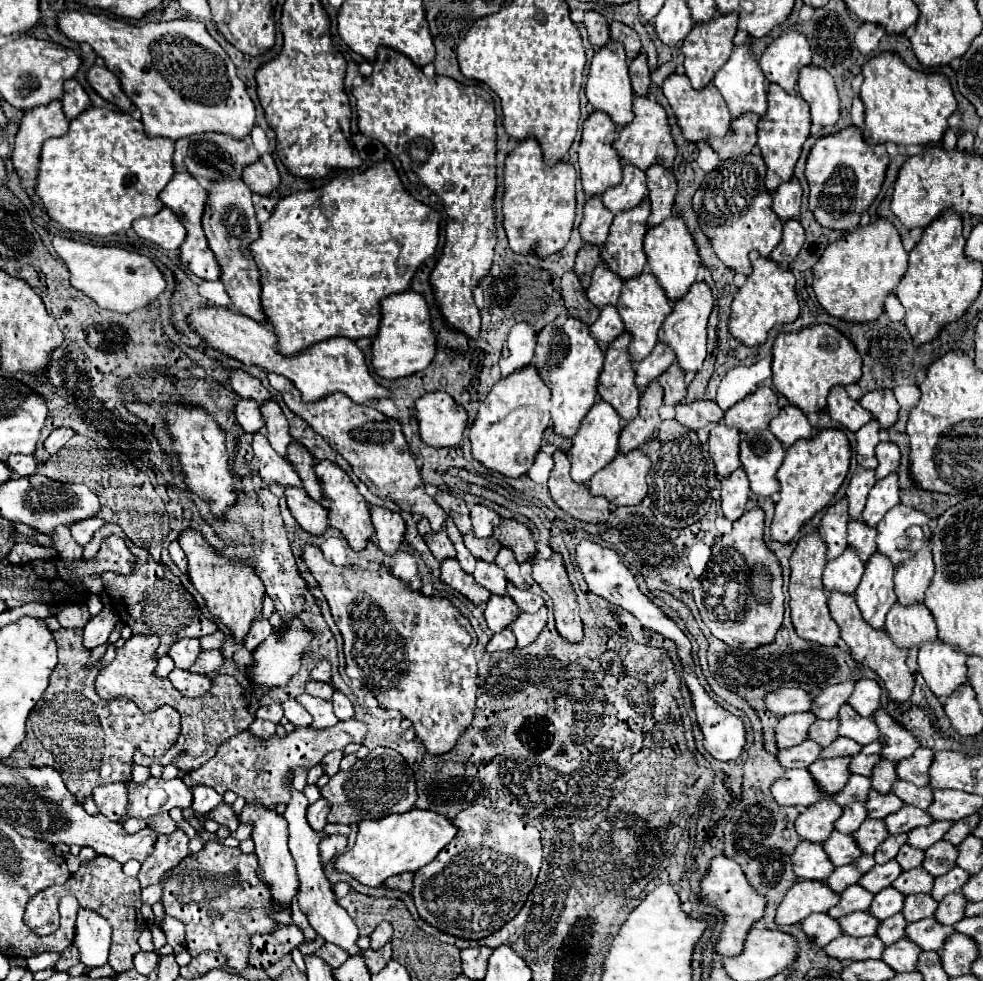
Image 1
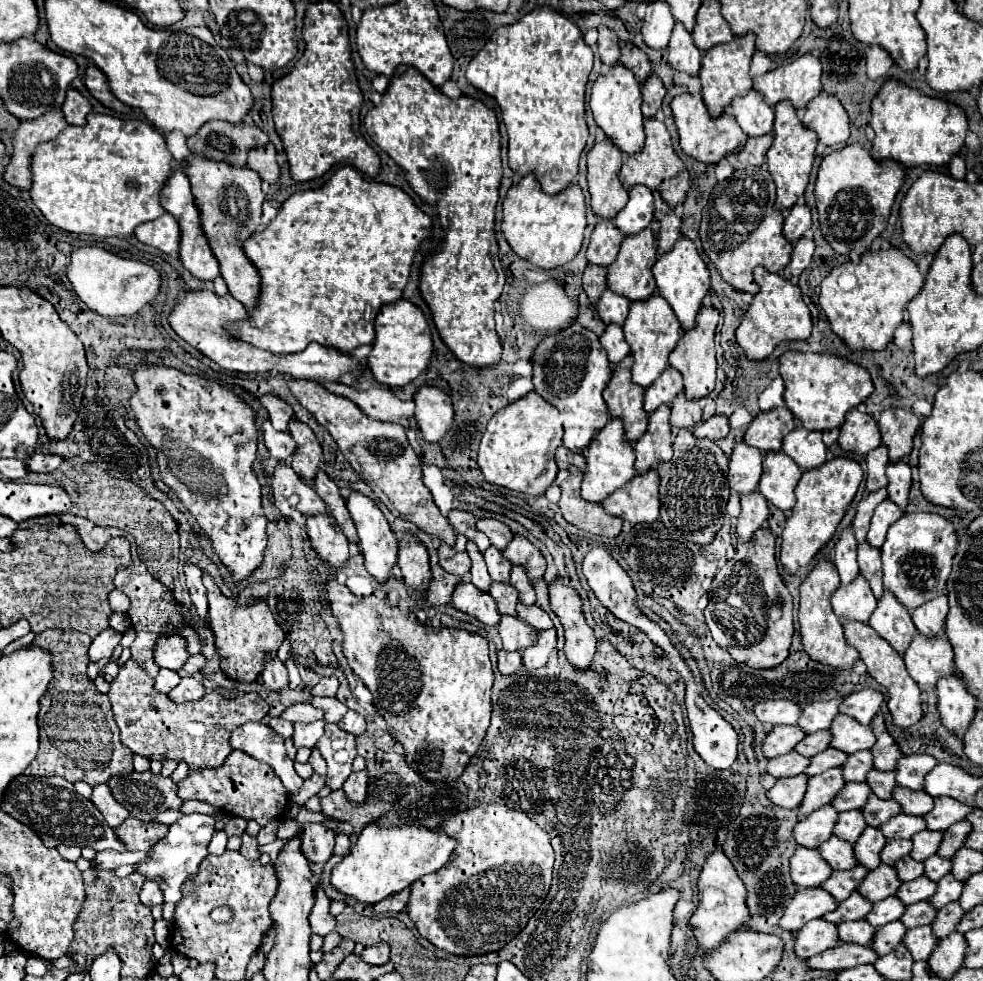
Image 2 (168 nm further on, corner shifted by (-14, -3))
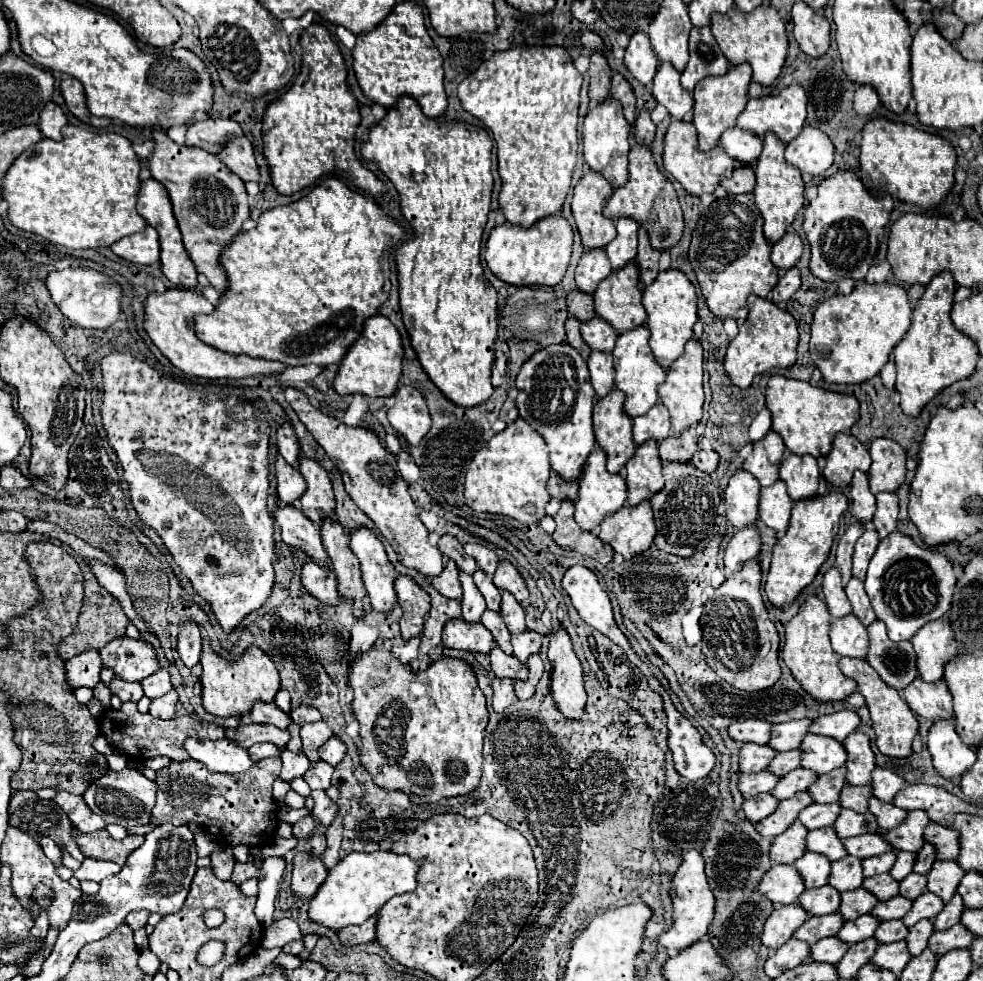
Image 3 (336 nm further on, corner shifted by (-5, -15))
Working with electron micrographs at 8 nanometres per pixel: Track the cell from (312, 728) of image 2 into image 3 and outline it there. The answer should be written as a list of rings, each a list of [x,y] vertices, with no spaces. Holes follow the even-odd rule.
[[[282,749],[280,751],[280,759],[282,759],[282,773],[280,773],[280,777],[284,781],[292,781],[294,777],[304,775],[308,771],[308,767],[310,767],[306,755],[294,753],[290,749]]]

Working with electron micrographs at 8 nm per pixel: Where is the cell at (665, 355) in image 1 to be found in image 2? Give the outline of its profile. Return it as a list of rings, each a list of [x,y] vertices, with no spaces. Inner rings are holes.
[[[669,367],[663,375],[645,391],[645,411],[653,413],[659,405],[671,405],[671,401],[683,391],[683,377]]]

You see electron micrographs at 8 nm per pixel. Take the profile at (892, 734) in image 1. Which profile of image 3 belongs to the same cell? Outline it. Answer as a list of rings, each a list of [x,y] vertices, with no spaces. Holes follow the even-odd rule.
[[[854,731],[844,739],[844,747],[848,751],[846,781],[850,785],[870,785],[870,775],[876,769],[876,757],[870,749],[870,737],[862,731]]]

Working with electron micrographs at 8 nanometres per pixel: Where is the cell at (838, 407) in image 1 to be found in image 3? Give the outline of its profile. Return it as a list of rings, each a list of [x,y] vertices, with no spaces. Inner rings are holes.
[[[838,433],[832,443],[832,451],[828,453],[828,463],[824,469],[824,477],[832,485],[848,485],[852,473],[856,469],[870,469],[870,453],[868,449],[850,433]]]

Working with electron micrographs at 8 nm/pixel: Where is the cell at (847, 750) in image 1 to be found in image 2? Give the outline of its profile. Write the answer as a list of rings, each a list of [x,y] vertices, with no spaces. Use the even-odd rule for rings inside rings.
[[[829,747],[829,749],[821,751],[819,755],[811,757],[811,763],[809,763],[809,767],[803,771],[803,775],[813,777],[813,775],[819,775],[821,771],[827,771],[827,769],[831,769],[831,767],[841,767],[841,765],[847,761],[847,757],[849,757],[847,753],[835,751],[833,747]]]

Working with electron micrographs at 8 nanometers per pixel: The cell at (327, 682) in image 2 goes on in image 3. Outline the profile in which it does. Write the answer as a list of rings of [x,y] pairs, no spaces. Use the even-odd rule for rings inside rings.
[[[300,705],[300,707],[296,707],[296,709],[292,709],[292,711],[290,711],[290,719],[292,719],[294,723],[298,723],[298,725],[304,725],[304,723],[320,721],[322,717],[320,717],[320,711],[318,711],[318,709]]]

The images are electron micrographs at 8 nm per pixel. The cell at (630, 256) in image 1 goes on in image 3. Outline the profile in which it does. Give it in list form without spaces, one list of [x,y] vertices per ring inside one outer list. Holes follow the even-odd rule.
[[[630,261],[622,271],[612,271],[594,291],[596,313],[612,323],[616,333],[630,331],[646,321],[638,279],[638,265]]]

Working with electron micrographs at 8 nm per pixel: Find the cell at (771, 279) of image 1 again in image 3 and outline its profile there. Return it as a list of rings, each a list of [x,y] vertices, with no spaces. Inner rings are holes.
[[[750,295],[748,307],[750,313],[746,321],[740,325],[740,333],[730,341],[724,357],[726,373],[738,387],[750,387],[754,375],[762,375],[772,367],[790,367],[796,363],[796,347],[798,347],[796,319],[786,309],[780,309],[770,299],[762,299],[758,295]]]

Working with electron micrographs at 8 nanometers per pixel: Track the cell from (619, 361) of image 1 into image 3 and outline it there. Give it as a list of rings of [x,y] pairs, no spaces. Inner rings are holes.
[[[614,387],[594,405],[594,433],[598,445],[608,455],[608,471],[620,473],[626,461],[634,455],[632,419],[622,411],[626,397]]]

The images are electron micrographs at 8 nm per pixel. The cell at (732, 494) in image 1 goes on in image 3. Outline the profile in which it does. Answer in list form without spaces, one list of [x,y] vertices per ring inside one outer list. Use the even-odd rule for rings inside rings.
[[[742,527],[742,531],[738,531],[730,543],[726,545],[724,551],[724,565],[730,571],[740,571],[744,561],[748,559],[756,559],[760,551],[760,531],[758,527]]]

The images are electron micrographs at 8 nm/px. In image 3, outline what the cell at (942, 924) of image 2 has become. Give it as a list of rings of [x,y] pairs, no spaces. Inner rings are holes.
[[[922,919],[914,927],[910,927],[910,933],[906,937],[910,953],[920,955],[928,947],[928,939],[932,933],[934,933],[934,923],[930,919]]]

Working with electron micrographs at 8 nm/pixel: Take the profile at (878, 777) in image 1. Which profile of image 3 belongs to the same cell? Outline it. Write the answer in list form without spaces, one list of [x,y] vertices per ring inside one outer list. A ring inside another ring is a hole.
[[[844,785],[842,795],[840,795],[840,805],[846,809],[854,809],[858,813],[868,811],[868,801],[870,801],[870,785],[854,787],[854,785]]]

